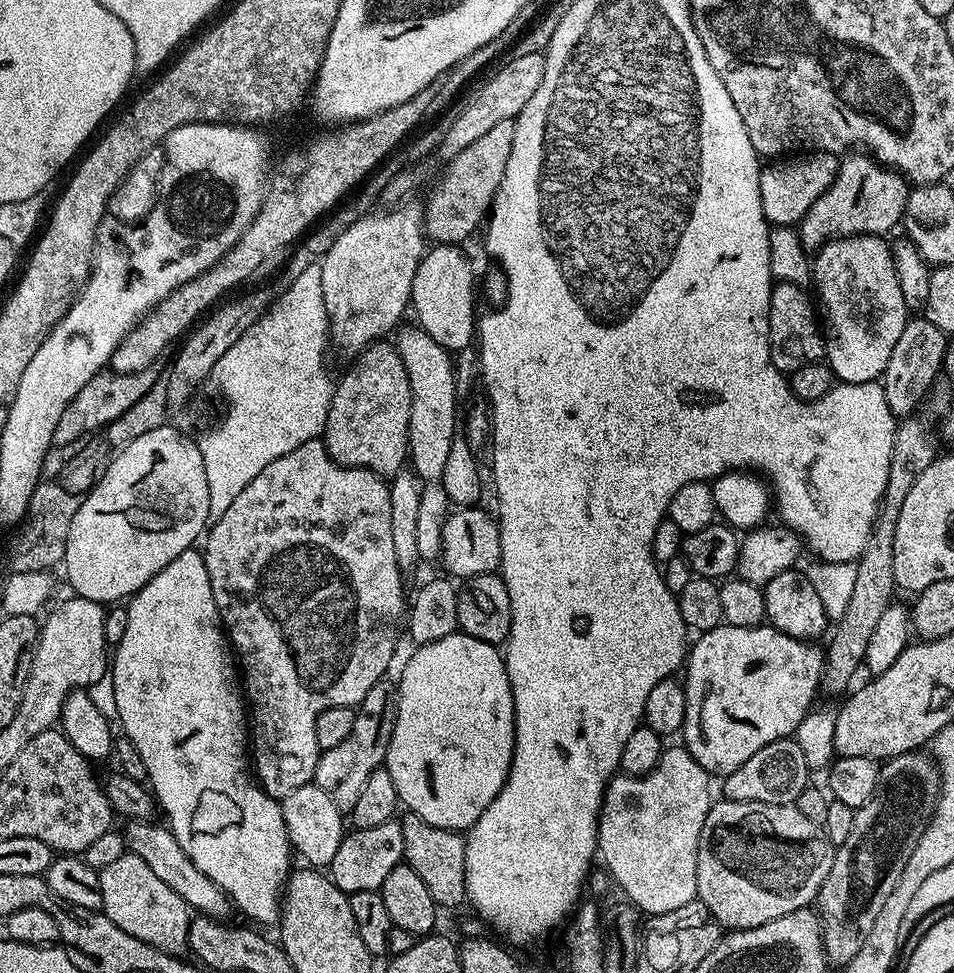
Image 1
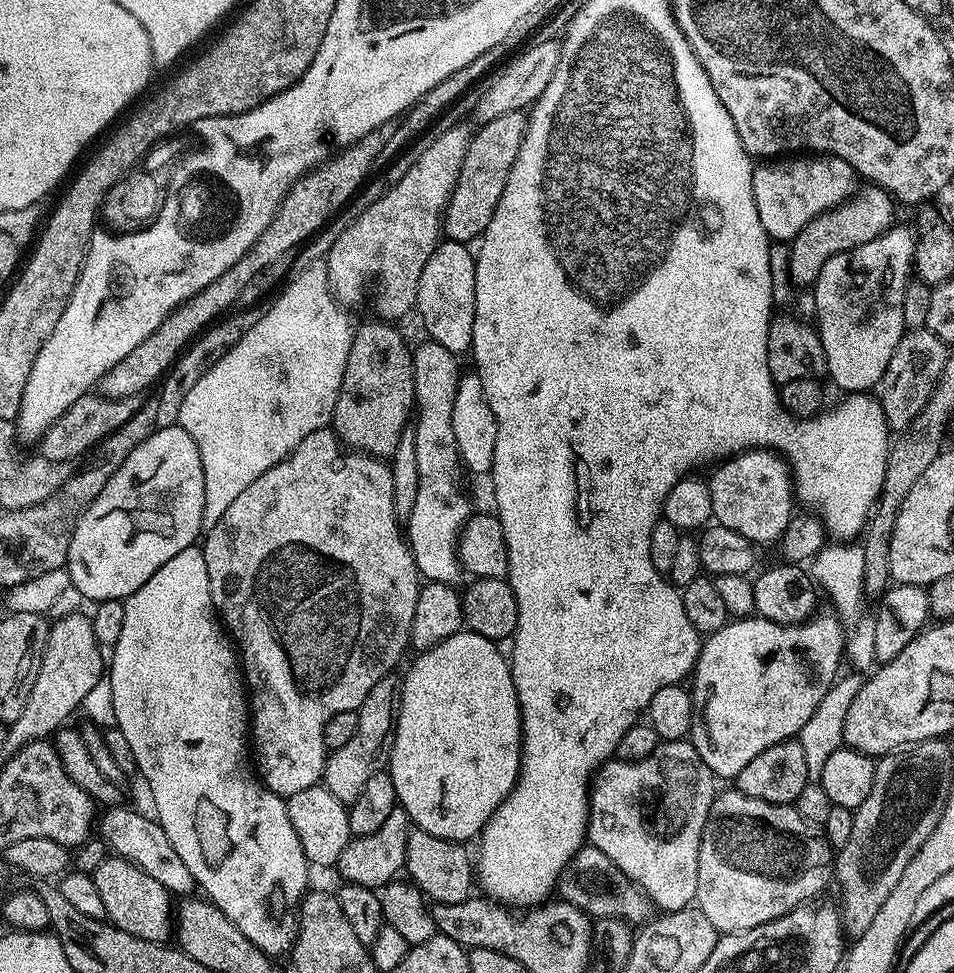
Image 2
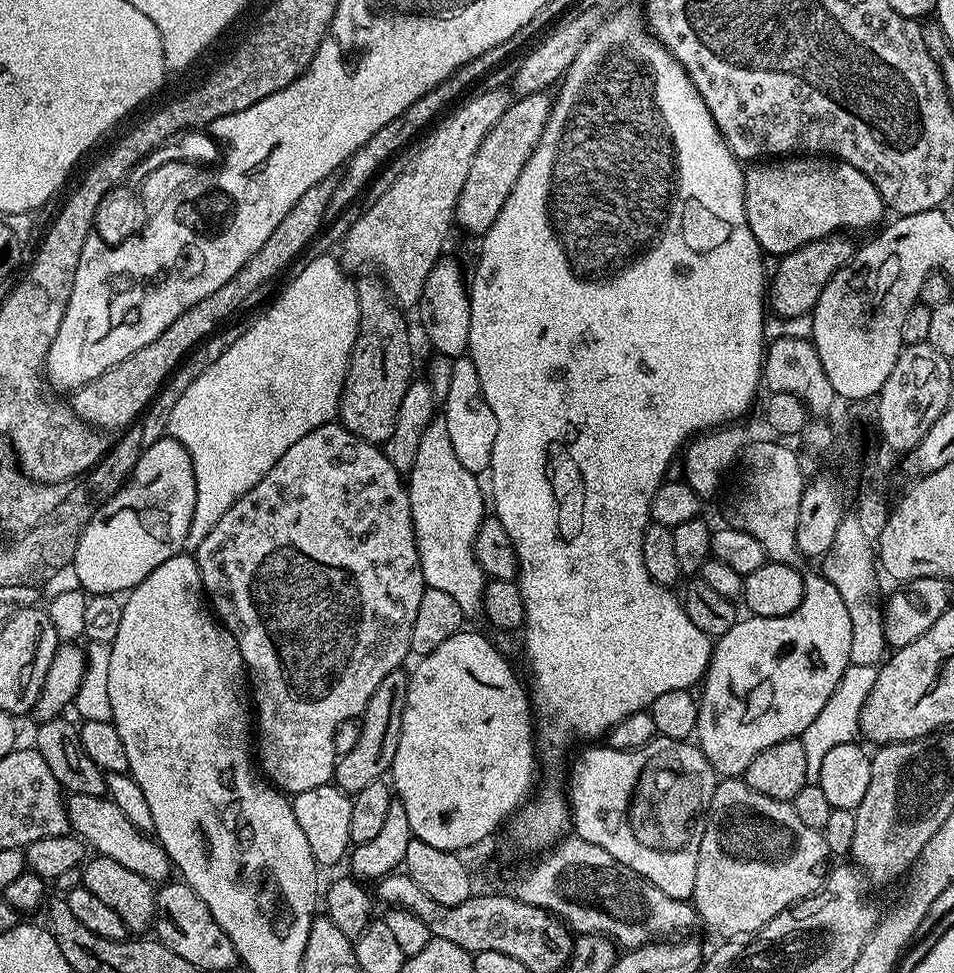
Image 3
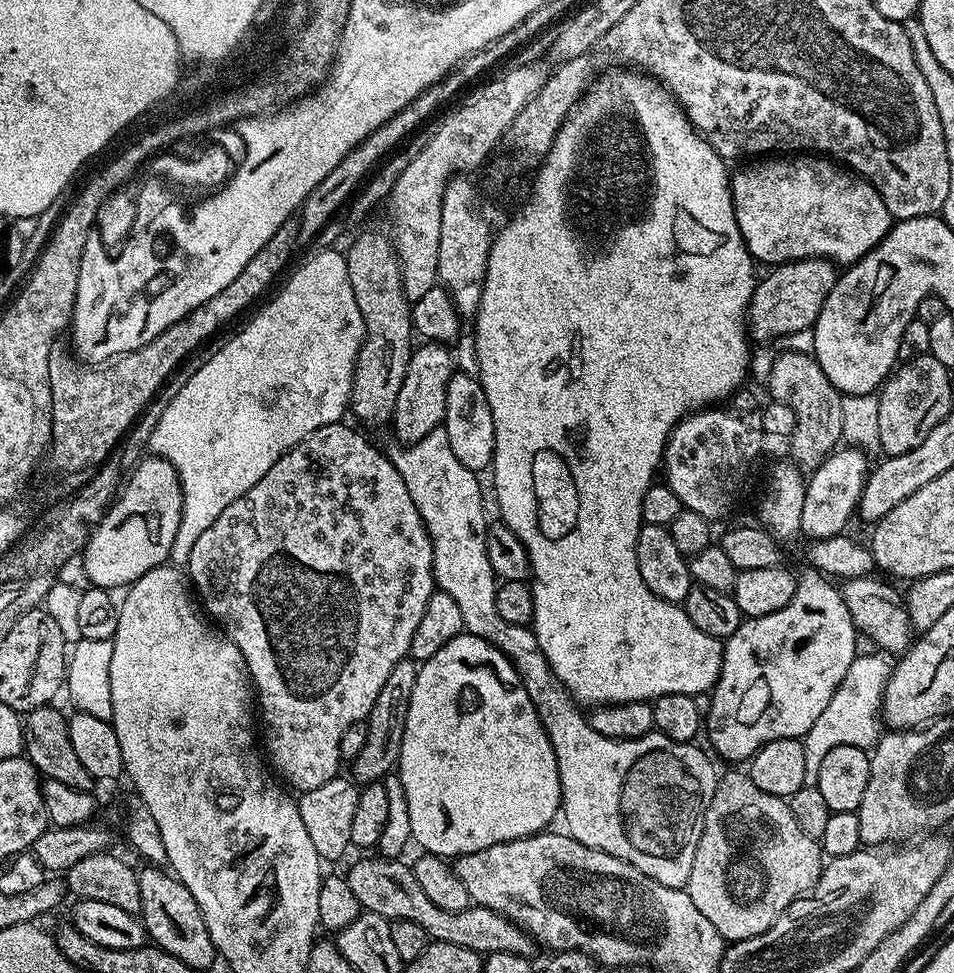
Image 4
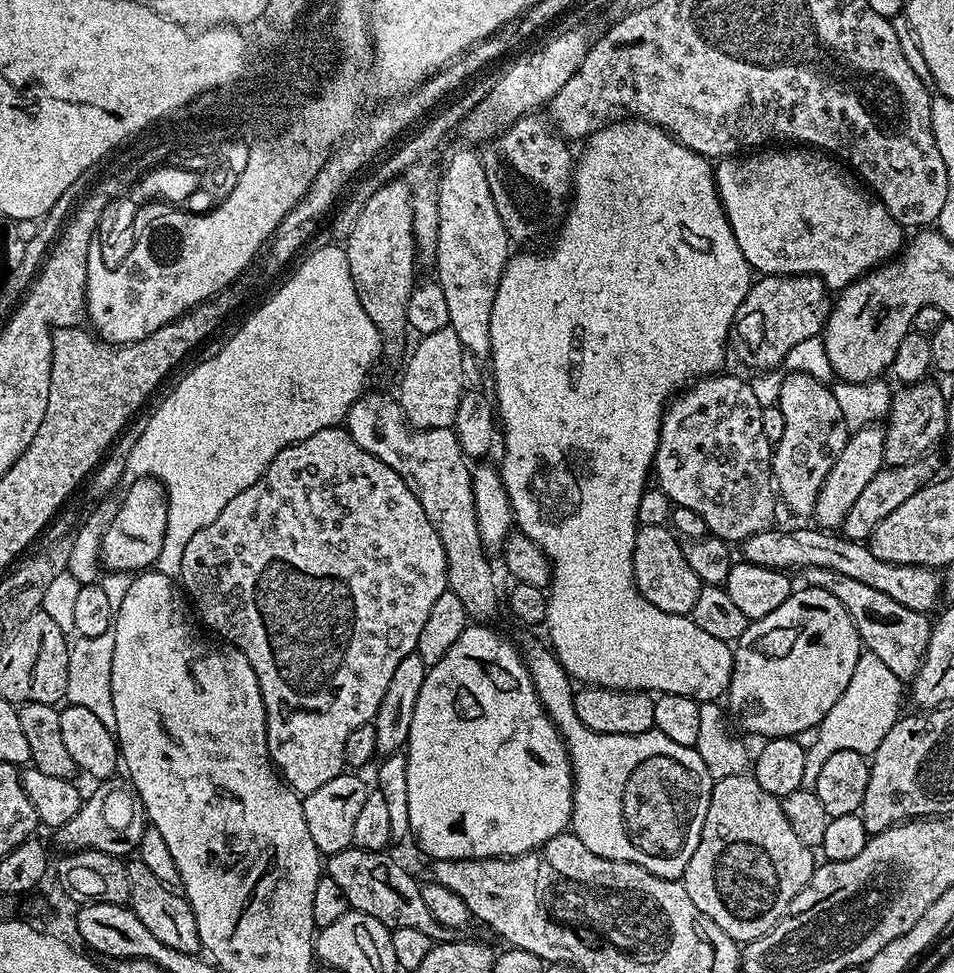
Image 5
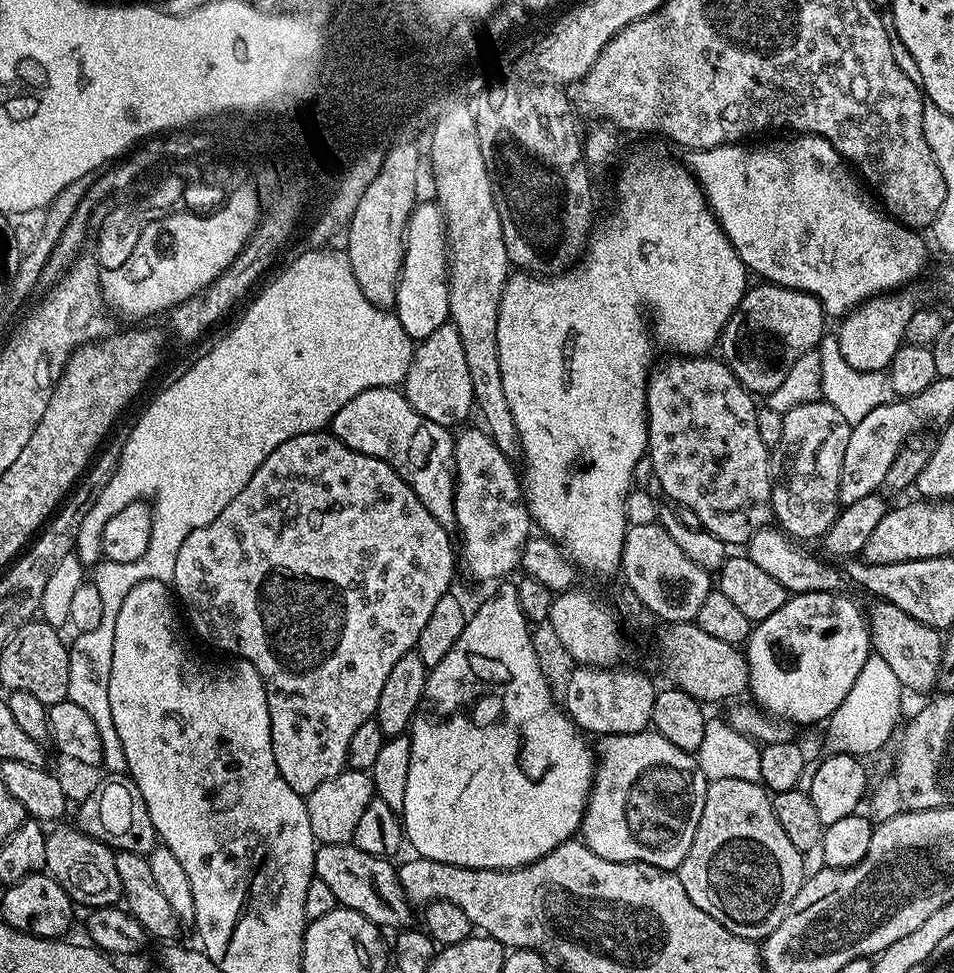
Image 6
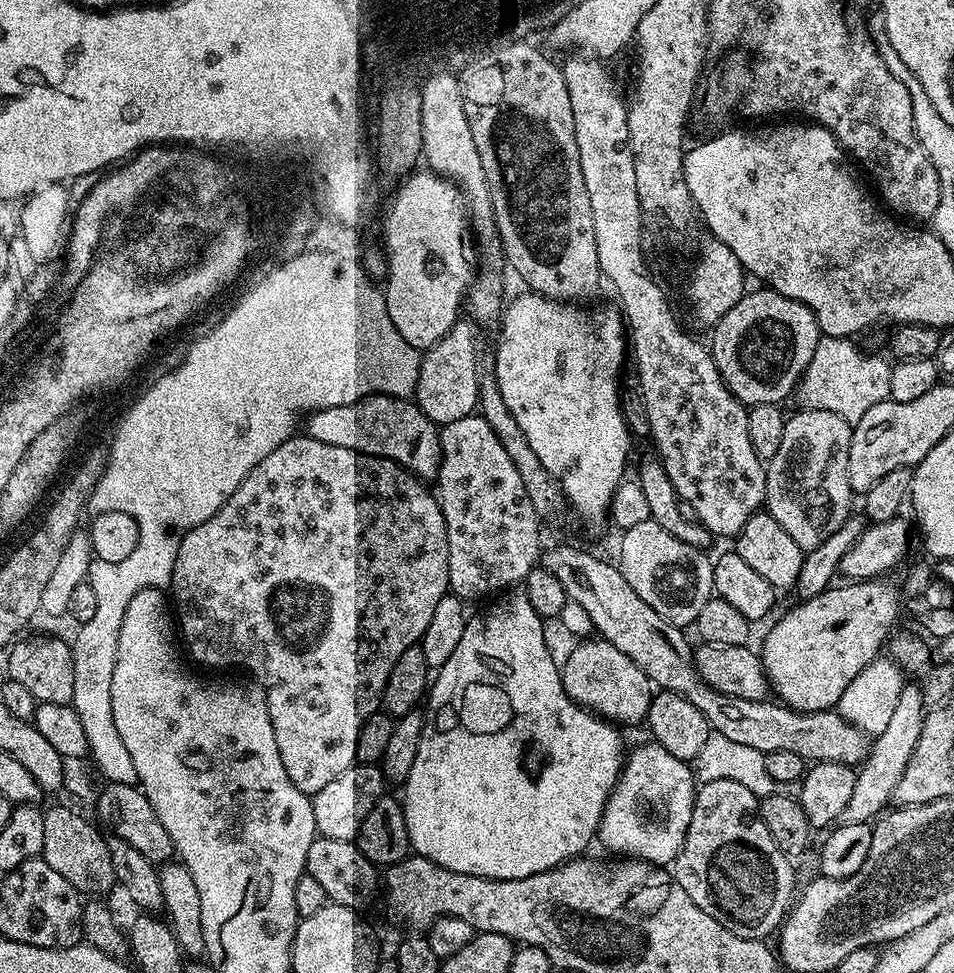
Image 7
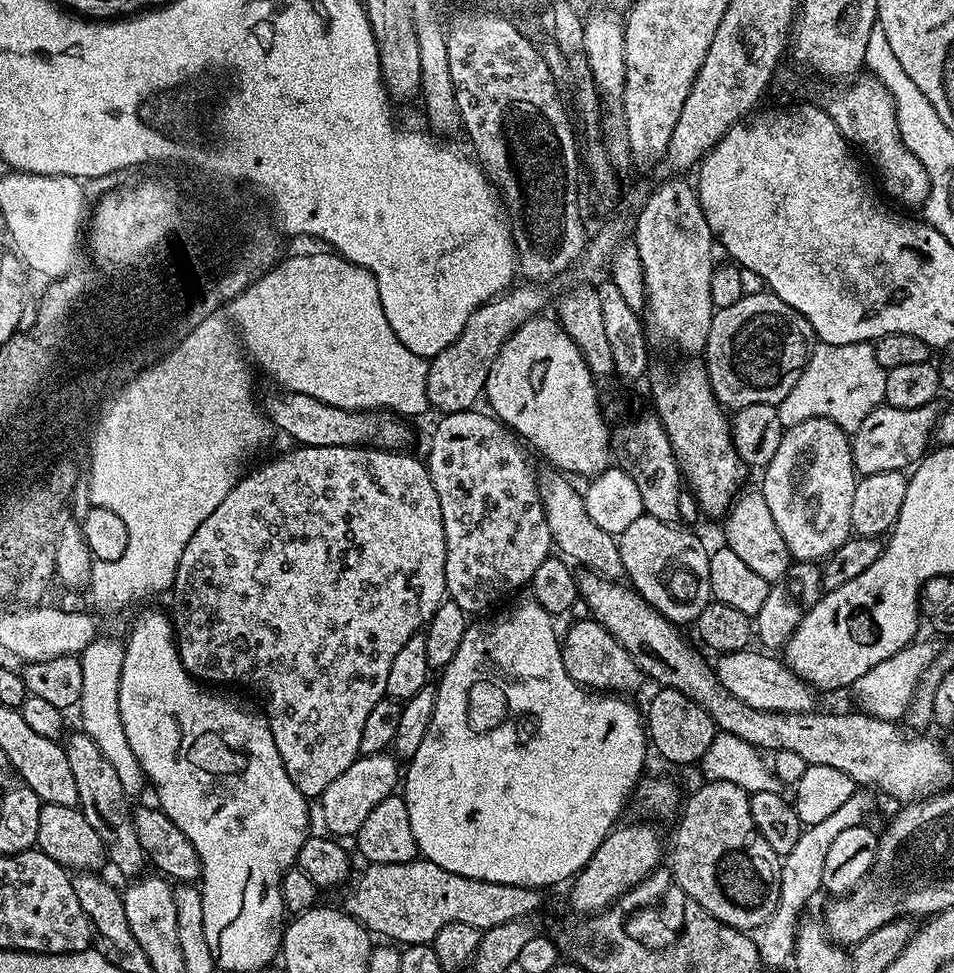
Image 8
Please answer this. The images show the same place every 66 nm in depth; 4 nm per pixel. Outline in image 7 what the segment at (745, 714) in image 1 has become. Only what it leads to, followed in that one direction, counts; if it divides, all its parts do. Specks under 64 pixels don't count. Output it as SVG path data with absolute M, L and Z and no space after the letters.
M877 578L875 580L865 580L863 582L852 582L848 588L836 588L830 586L822 594L818 594L814 598L797 603L797 608L786 613L776 625L768 632L768 637L764 640L764 652L762 651L762 659L764 661L764 670L768 673L768 682L773 693L777 692L779 699L788 707L793 708L795 712L826 712L835 709L839 705L842 694L846 690L846 686L850 686L850 682L854 682L854 678L858 678L858 674L862 674L862 670L867 664L877 659L881 655L880 652L885 651L886 645L889 643L890 637L893 635L894 629L897 627L896 619L899 618L900 612L902 616L902 596L892 584L887 584L887 579Z

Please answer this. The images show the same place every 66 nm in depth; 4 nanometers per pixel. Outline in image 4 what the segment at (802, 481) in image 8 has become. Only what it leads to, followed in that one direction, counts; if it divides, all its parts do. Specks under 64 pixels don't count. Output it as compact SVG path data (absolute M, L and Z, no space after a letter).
M795 350L782 353L773 362L768 372L768 392L772 400L782 402L794 410L796 425L790 437L790 460L802 473L811 474L841 443L844 396L831 384L830 378L823 373L822 366L813 355Z

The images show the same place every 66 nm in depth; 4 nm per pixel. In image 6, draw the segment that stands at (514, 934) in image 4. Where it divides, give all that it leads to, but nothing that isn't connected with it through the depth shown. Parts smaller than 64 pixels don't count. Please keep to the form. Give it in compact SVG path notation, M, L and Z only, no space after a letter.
M320 844L315 854L315 877L333 891L337 903L344 908L357 910L377 927L403 930L413 925L413 907L402 890L397 867L383 856L374 856L358 850L353 844Z

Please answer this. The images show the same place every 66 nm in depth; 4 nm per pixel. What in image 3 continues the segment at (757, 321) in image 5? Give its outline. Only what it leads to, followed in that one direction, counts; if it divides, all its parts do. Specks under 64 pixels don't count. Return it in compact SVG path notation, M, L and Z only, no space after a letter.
M833 234L824 236L820 240L810 242L790 254L779 257L776 273L771 273L770 287L766 292L766 300L777 312L780 318L789 318L796 315L806 315L811 313L818 302L819 295L825 289L830 278L838 270L842 270L844 265L851 262L854 253L854 244L847 240L847 235Z

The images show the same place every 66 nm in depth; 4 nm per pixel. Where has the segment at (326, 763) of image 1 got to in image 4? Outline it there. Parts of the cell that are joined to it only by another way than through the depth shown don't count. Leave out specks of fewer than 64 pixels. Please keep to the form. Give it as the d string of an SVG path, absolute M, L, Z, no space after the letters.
M405 658L390 670L386 682L382 685L382 694L378 694L378 702L374 702L372 712L366 721L368 733L366 746L362 746L362 754L350 762L351 775L360 782L380 782L400 763L402 750L402 734L406 734L406 710L410 710L410 694L414 694L417 661Z

